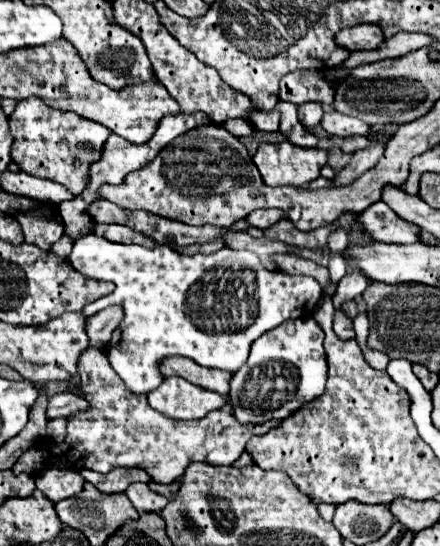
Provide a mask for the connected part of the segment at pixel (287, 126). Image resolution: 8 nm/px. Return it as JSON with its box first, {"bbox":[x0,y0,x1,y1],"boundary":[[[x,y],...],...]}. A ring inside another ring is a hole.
{"bbox":[277,100,317,148],"boundary":[[[279,100],[277,102],[277,110],[281,114],[279,130],[287,136],[289,142],[293,142],[297,146],[305,146],[305,148],[315,148],[317,146],[317,138],[299,122],[297,106],[295,104]]]}

